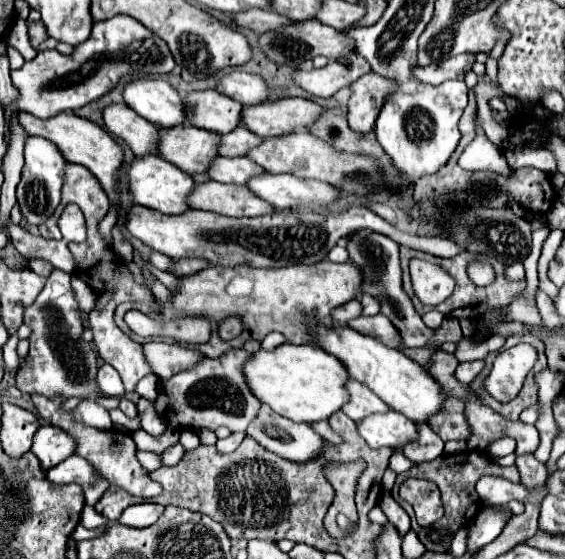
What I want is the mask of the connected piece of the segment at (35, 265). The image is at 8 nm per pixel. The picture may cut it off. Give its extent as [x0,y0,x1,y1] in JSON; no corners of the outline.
[29,259,54,277]

